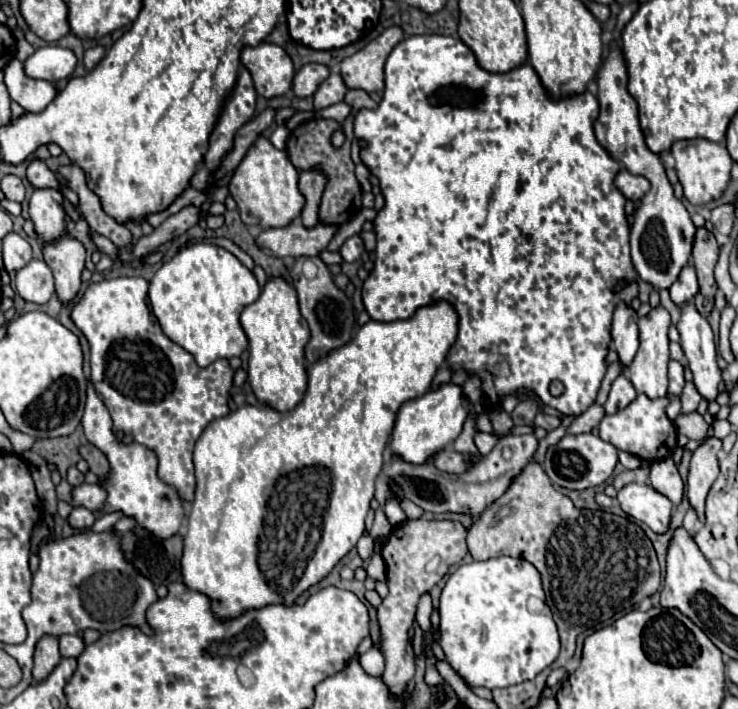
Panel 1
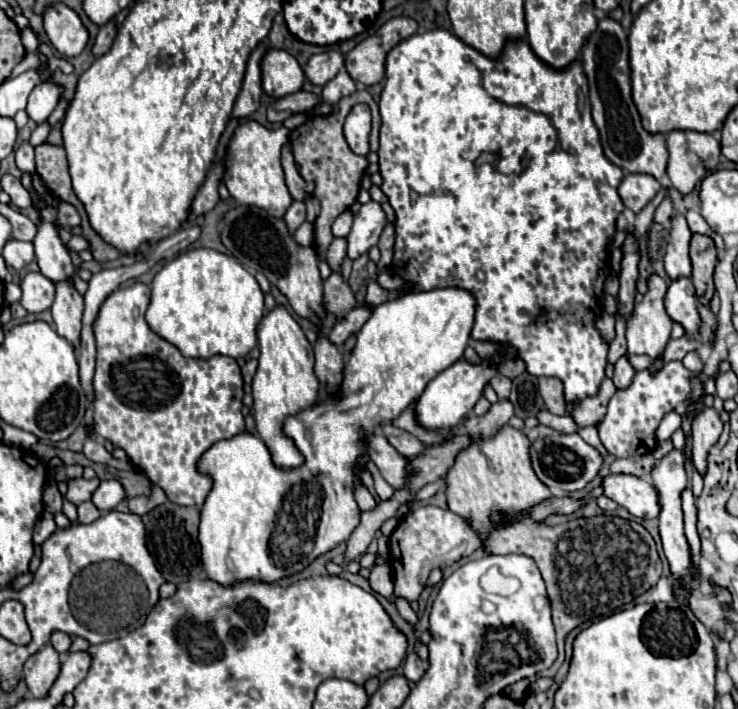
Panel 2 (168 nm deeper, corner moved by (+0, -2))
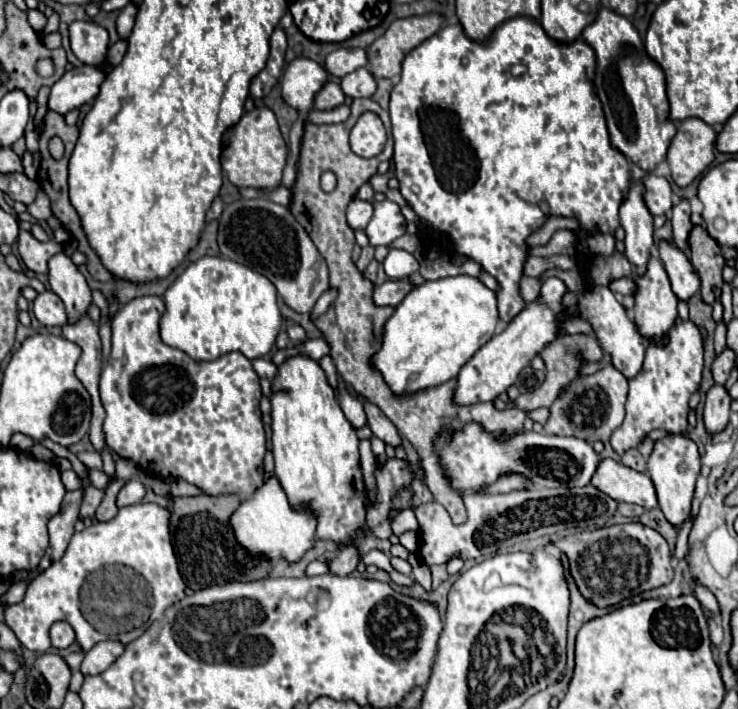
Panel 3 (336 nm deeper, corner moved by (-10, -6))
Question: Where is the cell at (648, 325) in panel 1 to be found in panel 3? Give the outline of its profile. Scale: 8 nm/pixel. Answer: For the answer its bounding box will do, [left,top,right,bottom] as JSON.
[634,255,678,343]

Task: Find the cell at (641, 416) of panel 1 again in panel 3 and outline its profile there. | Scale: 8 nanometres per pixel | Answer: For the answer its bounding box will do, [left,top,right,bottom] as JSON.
[612,321,702,453]

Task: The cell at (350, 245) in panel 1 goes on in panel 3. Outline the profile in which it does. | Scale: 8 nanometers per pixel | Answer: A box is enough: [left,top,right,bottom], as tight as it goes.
[366,199,406,245]

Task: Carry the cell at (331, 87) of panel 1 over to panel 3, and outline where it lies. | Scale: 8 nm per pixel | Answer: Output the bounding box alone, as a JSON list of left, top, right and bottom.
[340,67,376,97]

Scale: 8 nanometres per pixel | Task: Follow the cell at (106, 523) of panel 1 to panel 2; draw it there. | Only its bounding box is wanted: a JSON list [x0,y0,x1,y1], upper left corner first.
[66,478,100,505]

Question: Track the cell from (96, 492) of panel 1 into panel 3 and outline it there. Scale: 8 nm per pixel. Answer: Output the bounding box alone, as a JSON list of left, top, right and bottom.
[118,479,146,507]

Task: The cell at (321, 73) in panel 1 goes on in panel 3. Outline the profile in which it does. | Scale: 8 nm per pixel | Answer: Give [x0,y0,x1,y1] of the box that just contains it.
[326,47,368,77]

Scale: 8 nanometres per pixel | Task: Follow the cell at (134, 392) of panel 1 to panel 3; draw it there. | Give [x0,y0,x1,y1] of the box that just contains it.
[100,297,266,499]

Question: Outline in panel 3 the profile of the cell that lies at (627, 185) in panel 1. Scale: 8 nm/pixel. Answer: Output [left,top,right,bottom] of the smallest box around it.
[646,175,672,215]

